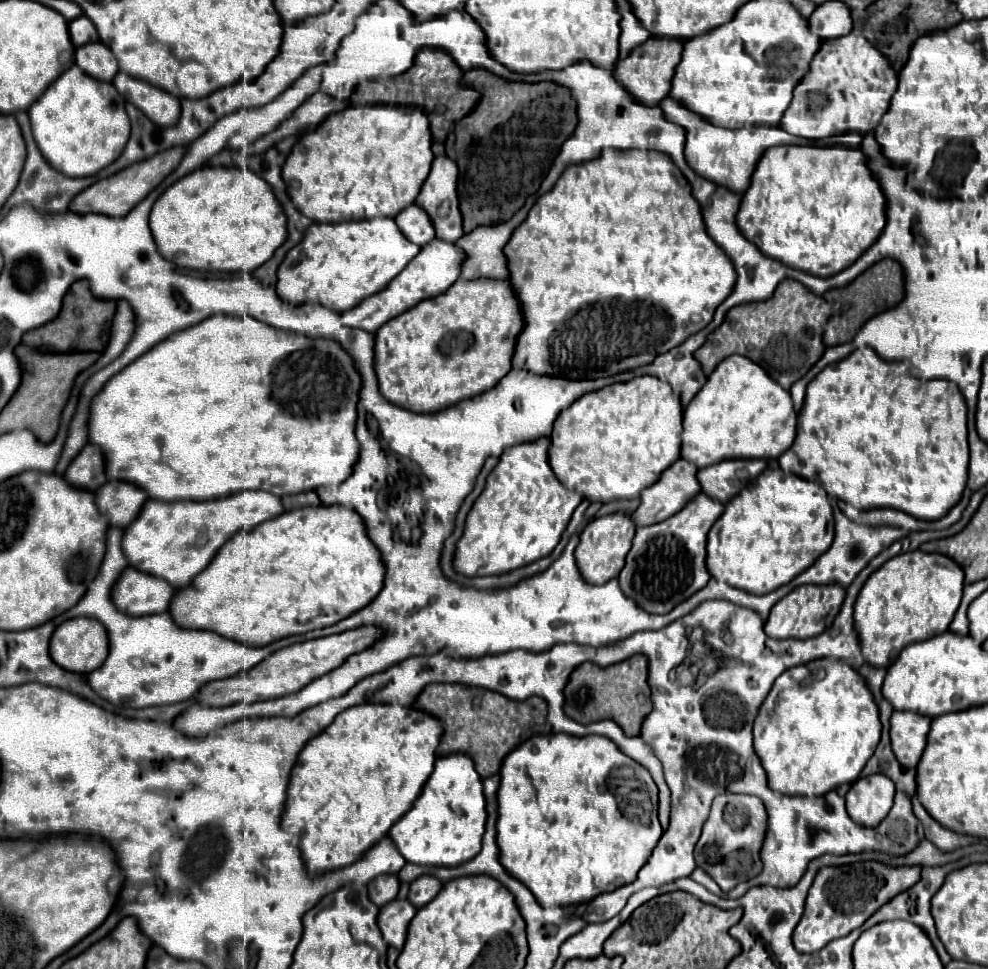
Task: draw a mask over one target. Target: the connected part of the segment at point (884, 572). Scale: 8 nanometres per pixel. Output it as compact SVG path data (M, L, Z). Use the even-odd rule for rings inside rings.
M910 551L886 561L866 579L854 603L854 629L860 641L860 653L864 661L872 667L890 667L906 645L916 641L926 641L938 633L944 633L960 605L962 585L964 585L962 569L944 555Z

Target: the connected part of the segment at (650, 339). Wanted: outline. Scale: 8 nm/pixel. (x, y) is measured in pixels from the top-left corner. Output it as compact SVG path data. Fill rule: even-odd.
M604 149L598 159L566 167L560 179L556 181L554 189L540 195L536 203L532 205L528 217L522 221L522 225L514 229L504 253L506 253L508 269L510 269L508 281L520 303L522 319L524 319L522 333L518 333L514 353L512 353L512 369L522 369L534 375L562 377L562 379L572 379L572 381L614 377L618 373L652 363L656 355L670 351L672 347L688 339L690 335L704 329L712 321L716 307L730 295L736 283L734 265L724 255L724 251L708 237L704 229L700 205L692 197L686 177L680 173L680 169L674 169L674 163L670 161L668 155L658 153L658 151Z

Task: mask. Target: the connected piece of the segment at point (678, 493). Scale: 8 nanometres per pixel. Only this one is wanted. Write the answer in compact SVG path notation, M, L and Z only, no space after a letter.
M678 459L670 469L662 473L662 477L642 493L640 507L632 513L632 521L636 527L656 525L682 509L694 495L700 493L700 485L696 481L696 465Z

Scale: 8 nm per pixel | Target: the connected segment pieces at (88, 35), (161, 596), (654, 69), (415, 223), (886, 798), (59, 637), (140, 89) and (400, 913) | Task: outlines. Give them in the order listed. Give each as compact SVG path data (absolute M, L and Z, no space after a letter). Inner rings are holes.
M84 15L74 19L74 21L70 21L68 23L68 31L70 31L70 39L72 39L72 43L76 47L78 45L86 45L90 41L98 41L98 33L96 33L94 23Z
M126 567L112 587L112 603L126 615L164 613L174 595L174 587L158 577Z
M652 37L646 43L634 47L626 59L620 59L616 63L614 79L624 85L624 89L634 97L634 101L642 105L658 105L670 91L670 79L674 75L674 67L680 63L682 45L682 41L664 41Z
M416 205L406 207L402 213L398 213L398 217L394 217L394 221L402 229L402 235L408 241L414 241L414 245L424 247L426 243L430 243L434 239L434 227L432 227L430 219Z
M870 775L854 781L852 789L846 793L846 811L852 821L862 827L878 825L892 807L896 793L892 789L892 781L882 775Z
M86 617L64 621L50 639L50 657L66 671L88 675L102 665L108 653L106 629Z
M118 73L112 85L118 89L118 93L122 93L128 103L142 109L142 113L146 113L146 117L150 117L154 125L170 127L178 123L180 101L174 95L154 89L152 85L138 81L126 73Z
M390 901L388 905L384 905L378 913L378 927L380 933L384 937L384 941L390 947L402 949L404 941L406 941L406 931L408 925L412 921L412 917L416 915L416 907L410 905L408 901Z

